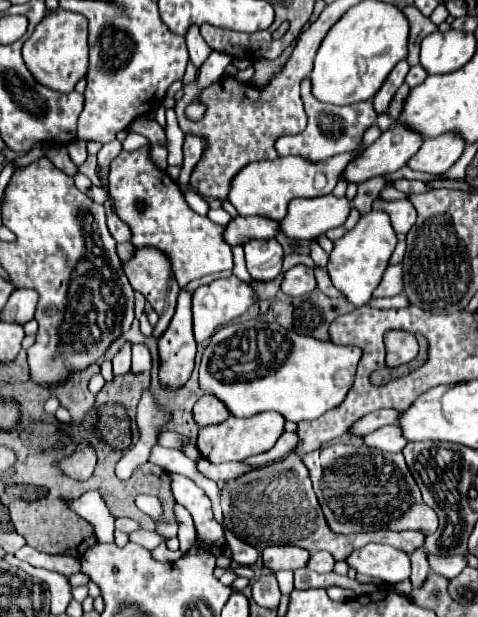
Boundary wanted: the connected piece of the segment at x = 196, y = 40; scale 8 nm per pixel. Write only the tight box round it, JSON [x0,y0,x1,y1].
[185,27,213,69]

